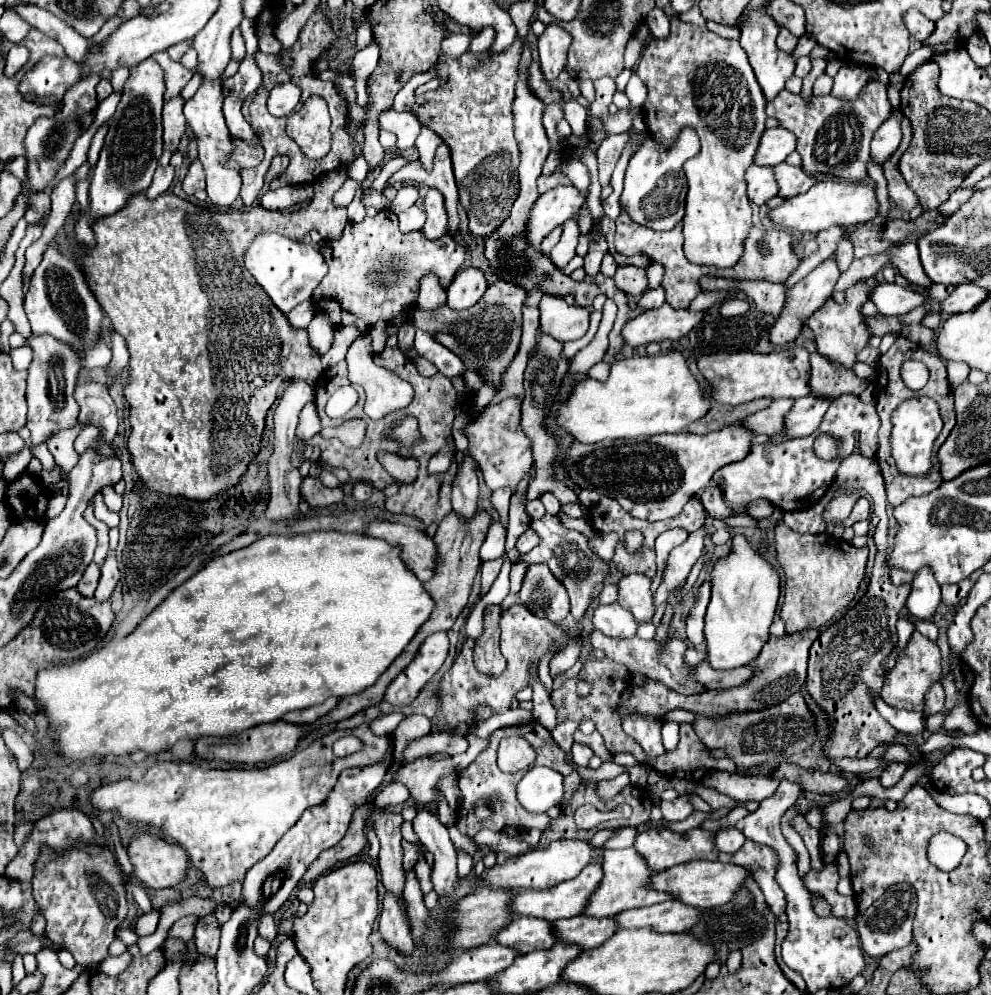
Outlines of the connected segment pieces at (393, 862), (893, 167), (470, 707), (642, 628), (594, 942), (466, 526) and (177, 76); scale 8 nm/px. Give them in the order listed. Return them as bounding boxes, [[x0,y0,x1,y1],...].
[[368,808,404,908],[884,120,918,211],[438,604,572,728],[638,618,660,640],[554,914,618,950],[320,508,492,724],[152,50,192,98]]

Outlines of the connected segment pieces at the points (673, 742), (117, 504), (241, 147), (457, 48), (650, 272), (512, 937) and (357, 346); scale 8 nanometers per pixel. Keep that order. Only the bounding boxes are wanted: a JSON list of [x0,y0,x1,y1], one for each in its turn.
[[661,721,679,751],[101,486,123,513],[228,138,264,170],[442,30,474,58],[647,264,664,289],[496,918,556,954],[346,338,414,420]]

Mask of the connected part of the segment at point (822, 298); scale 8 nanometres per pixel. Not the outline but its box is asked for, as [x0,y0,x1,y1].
[770,256,840,344]

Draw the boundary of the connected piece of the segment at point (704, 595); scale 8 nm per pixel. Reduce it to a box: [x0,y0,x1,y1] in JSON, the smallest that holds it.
[686,582,710,646]

